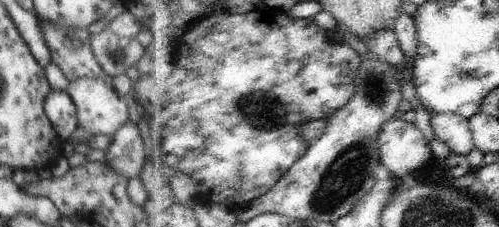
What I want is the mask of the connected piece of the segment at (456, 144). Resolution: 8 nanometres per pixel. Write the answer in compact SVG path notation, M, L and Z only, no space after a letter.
M437 113L431 116L436 138L445 142L451 152L466 157L475 150L474 128L470 118L457 113Z

